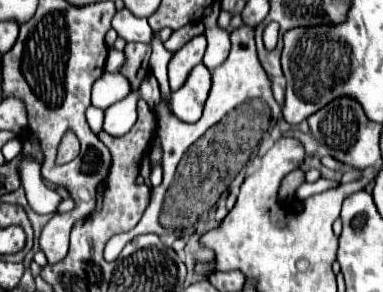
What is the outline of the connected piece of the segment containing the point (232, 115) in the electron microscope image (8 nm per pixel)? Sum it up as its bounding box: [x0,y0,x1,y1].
[104,26,280,261]

